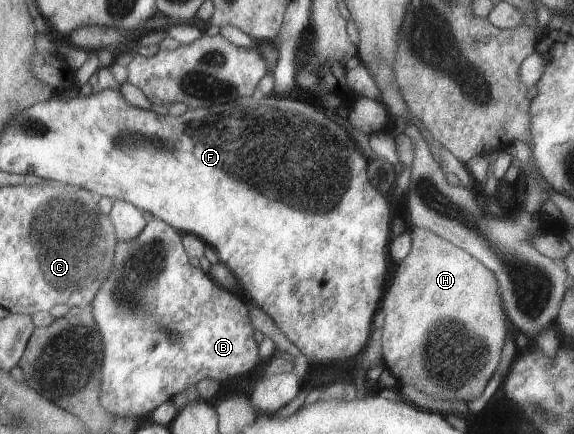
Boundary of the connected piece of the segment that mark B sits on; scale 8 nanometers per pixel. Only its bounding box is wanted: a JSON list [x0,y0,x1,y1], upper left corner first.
[92,219,264,418]

